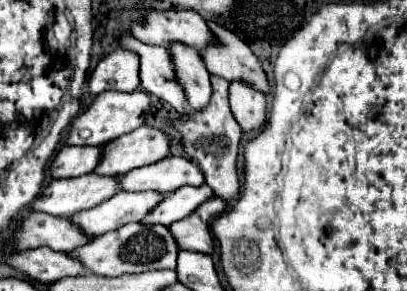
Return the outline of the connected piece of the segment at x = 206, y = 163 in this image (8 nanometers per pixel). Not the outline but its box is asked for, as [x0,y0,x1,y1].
[176,76,242,204]

